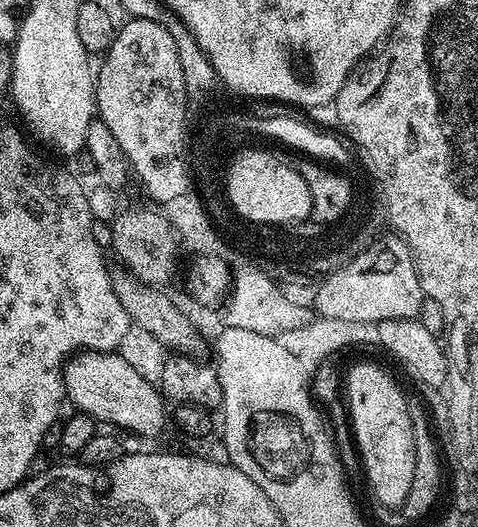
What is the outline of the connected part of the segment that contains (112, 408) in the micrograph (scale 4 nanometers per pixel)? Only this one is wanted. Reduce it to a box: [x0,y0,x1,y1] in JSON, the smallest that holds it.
[65,353,167,439]

